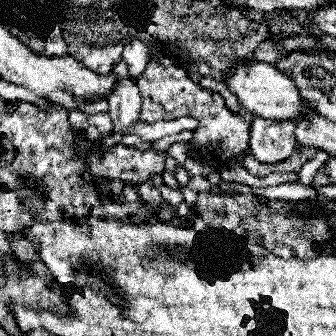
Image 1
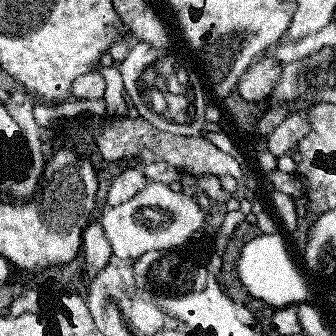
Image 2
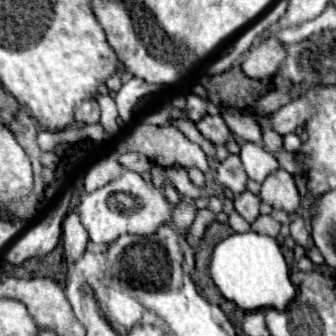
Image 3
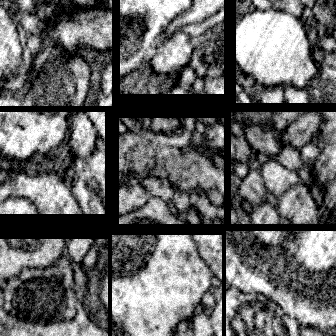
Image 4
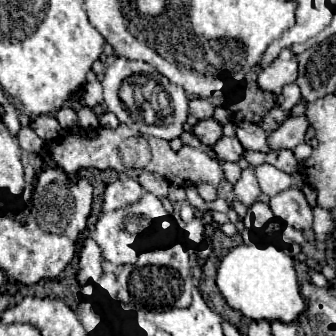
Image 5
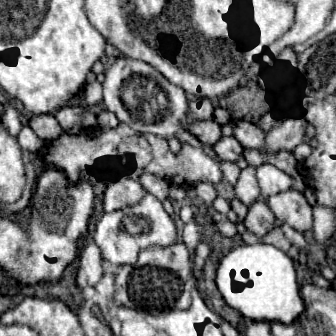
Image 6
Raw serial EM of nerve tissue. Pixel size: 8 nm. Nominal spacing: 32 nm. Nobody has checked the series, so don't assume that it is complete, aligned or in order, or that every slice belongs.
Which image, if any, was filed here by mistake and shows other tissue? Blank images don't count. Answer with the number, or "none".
1

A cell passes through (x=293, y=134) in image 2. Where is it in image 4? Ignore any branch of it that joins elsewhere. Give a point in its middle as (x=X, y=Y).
(x=300, y=133)

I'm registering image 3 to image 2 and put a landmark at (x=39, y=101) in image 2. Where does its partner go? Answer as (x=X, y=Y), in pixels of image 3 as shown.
(x=44, y=126)

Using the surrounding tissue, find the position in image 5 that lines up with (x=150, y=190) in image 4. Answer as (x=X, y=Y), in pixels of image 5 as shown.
(x=143, y=184)

